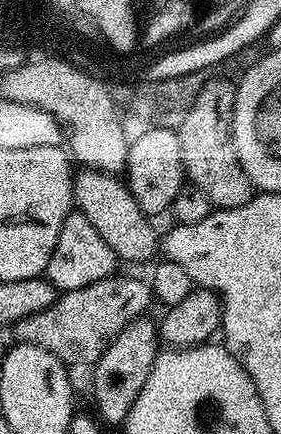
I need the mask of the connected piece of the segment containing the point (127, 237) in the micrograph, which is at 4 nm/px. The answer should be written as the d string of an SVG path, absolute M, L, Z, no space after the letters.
M83 168L80 171L80 174L78 171L73 178L74 209L83 214L85 220L89 220L89 224L93 224L93 228L97 228L101 240L105 240L105 244L109 244L109 248L115 254L116 259L123 261L124 258L127 262L149 261L148 263L150 263L156 257L154 254L157 254L157 234L155 238L155 230L151 227L152 219L143 213L137 200L133 200L131 189L127 186L126 181L120 180L114 174L101 174L90 168Z

